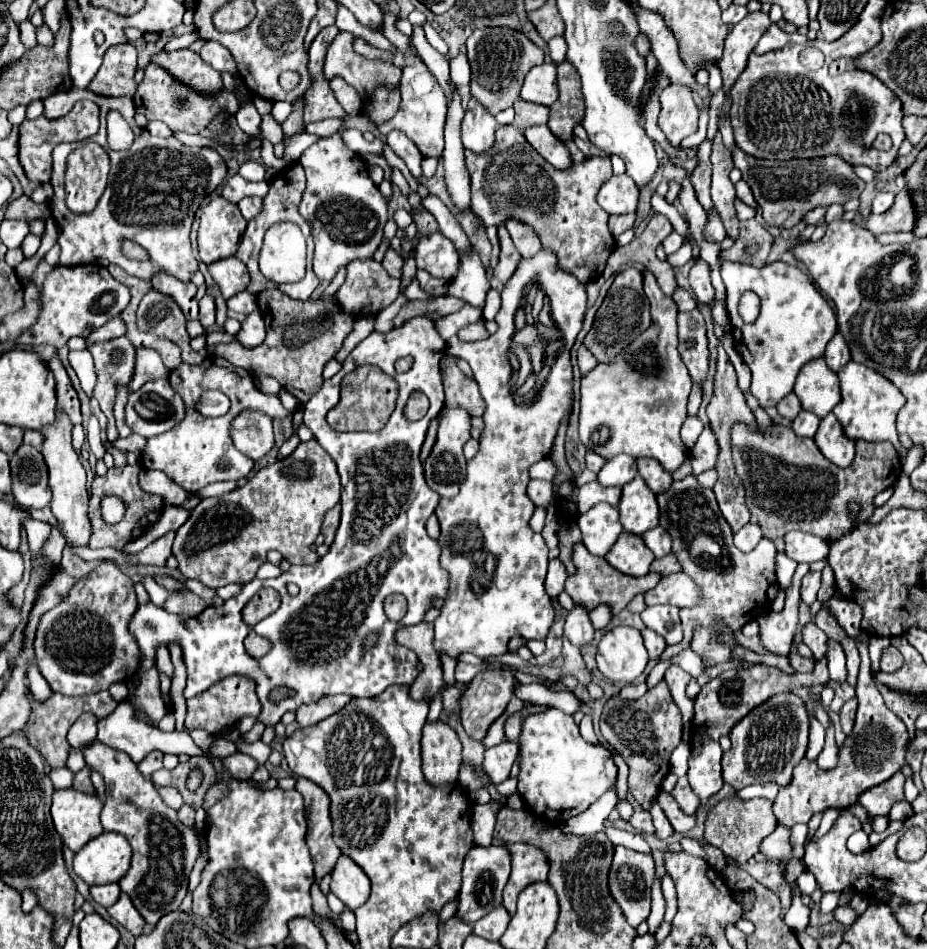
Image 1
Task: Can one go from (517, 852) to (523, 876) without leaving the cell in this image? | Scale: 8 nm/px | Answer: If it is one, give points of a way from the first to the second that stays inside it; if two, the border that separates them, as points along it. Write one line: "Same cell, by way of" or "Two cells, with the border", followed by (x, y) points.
Same cell, by way of (518, 864)

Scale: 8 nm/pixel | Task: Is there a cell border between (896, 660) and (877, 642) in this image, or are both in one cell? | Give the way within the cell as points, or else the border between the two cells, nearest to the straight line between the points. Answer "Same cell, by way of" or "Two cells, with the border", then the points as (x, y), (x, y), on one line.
Two cells, with the border (881, 672), (879, 666), (881, 652), (886, 647), (889, 647), (891, 644)

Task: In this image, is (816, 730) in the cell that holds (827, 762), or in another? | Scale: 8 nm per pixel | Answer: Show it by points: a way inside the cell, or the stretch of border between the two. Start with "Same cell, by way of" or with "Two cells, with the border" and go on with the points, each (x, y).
Two cells, with the border (815, 761), (818, 758), (818, 755), (822, 752), (825, 743), (825, 728)

